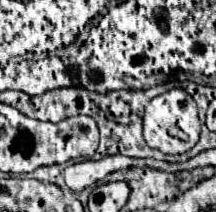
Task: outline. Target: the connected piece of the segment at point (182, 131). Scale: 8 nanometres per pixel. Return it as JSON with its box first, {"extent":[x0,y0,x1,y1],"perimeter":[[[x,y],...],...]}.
{"extent":[143,89,199,155],"perimeter":[[[171,89],[155,99],[149,101],[143,117],[143,137],[149,147],[159,149],[165,155],[179,155],[195,147],[199,141],[199,117],[197,117],[197,105],[191,95],[187,95],[183,89]]]}

